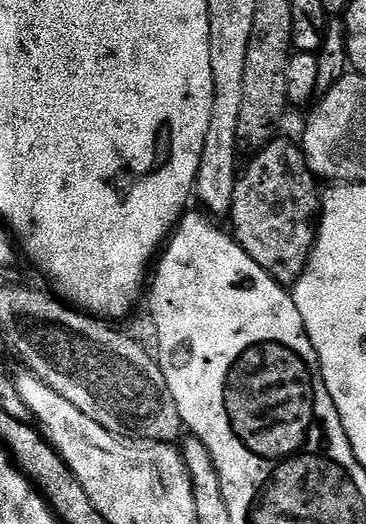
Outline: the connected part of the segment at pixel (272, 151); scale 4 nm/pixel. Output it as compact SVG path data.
M275 138L268 144L262 145L253 153L254 157L250 161L245 161L244 167L238 173L238 181L236 188L232 190L232 206L228 213L229 227L232 229L234 241L244 250L244 254L248 254L248 258L252 258L252 262L256 262L256 266L260 266L260 270L264 270L278 284L283 286L292 286L304 274L304 270L310 261L310 255L314 249L316 239L316 221L320 216L320 188L318 192L319 181L316 179L313 170L308 166L306 156L302 153L301 147L297 143L294 144L290 140L282 140L283 138Z

